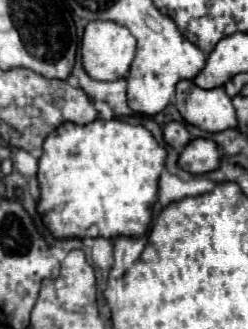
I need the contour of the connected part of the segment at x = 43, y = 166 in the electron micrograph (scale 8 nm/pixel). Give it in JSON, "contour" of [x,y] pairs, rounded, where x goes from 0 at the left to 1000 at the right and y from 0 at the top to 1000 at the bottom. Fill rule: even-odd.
{"contour":[[[383,365],[319,383],[294,371],[246,377],[206,401],[173,438],[173,474],[157,480],[157,559],[165,608],[157,644],[173,650],[181,687],[230,717],[319,717],[319,723],[472,723],[472,717],[585,717],[617,657],[617,620],[633,614],[633,553],[665,511],[673,456],[577,389],[496,365]]]}

